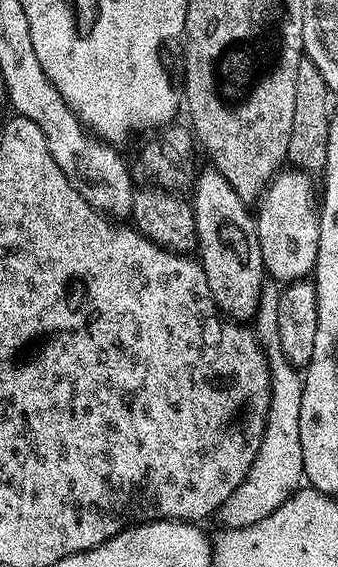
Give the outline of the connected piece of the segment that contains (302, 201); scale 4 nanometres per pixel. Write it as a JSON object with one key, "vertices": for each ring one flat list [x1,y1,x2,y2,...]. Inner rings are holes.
{"vertices":[[282,170,273,177,255,204,257,237,265,270,274,281,282,285,306,279,317,264,319,208,308,179,310,180,310,177,304,171]]}

